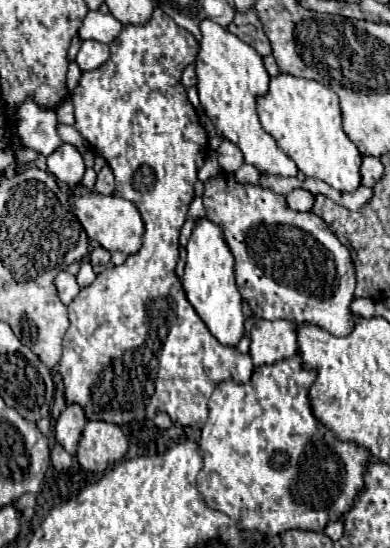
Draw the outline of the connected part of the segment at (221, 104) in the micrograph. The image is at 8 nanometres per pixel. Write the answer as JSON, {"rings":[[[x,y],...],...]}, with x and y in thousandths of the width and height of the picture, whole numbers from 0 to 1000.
{"rings":[[[523,35],[513,42],[513,60],[513,89],[497,111],[508,144],[503,159],[513,173],[513,192],[549,224],[554,243],[605,261],[626,279],[626,294],[662,305],[672,319],[754,323],[764,316],[759,297],[708,265],[708,254],[682,243],[662,221],[656,177],[682,173],[682,159],[692,151],[692,137],[677,126],[672,100],[651,93],[651,86],[595,64],[579,49],[564,49],[538,35]]]}

